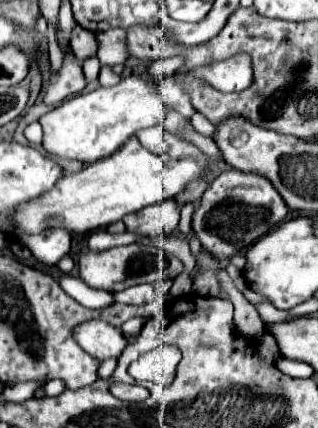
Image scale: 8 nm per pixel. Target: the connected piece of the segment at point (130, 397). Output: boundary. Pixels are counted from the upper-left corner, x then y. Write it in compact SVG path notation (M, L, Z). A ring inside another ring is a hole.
M113 384L110 390L116 398L131 404L143 402L149 396L146 388L135 384Z

